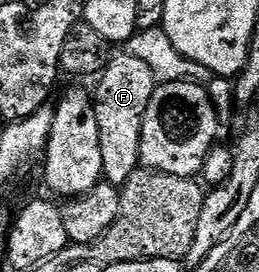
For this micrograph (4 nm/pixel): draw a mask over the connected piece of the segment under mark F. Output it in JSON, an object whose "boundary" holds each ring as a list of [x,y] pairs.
{"boundary":[[[120,52],[111,57],[109,65],[101,73],[97,81],[98,88],[94,90],[94,109],[96,110],[97,125],[100,126],[101,166],[105,181],[119,188],[126,183],[128,178],[139,169],[141,156],[139,146],[142,144],[143,116],[147,112],[148,102],[158,85],[153,68],[147,62],[136,58],[134,55]]]}

